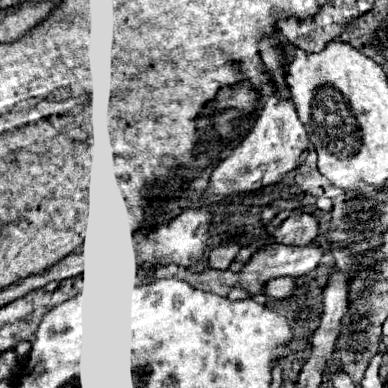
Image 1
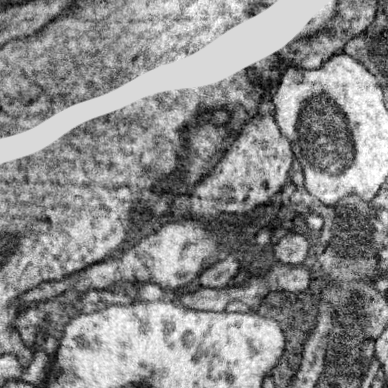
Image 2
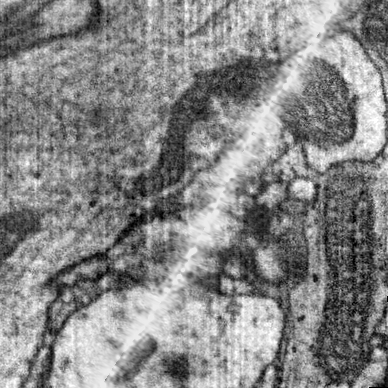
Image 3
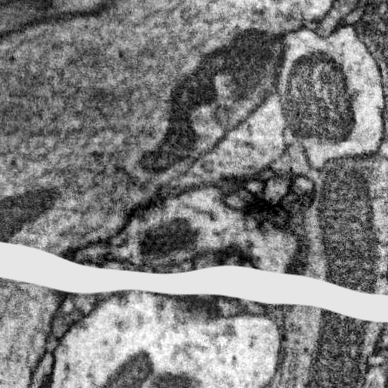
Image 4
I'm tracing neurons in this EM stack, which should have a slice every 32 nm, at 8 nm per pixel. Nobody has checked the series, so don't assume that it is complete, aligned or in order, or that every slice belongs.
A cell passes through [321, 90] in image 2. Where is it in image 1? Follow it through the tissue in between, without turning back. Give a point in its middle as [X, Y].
[342, 101]

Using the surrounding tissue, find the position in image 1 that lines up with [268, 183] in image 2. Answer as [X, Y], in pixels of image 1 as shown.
[284, 162]

